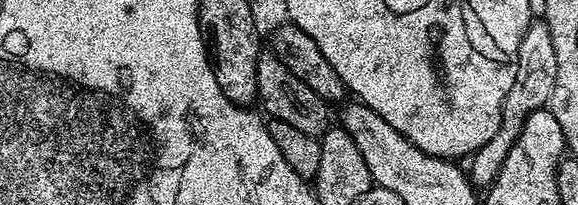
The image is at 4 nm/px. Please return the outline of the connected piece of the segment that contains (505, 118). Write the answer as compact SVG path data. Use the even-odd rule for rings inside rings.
M542 19L532 20L518 47L516 78L505 97L505 103L502 104L501 126L492 139L470 158L469 176L472 185L485 189L495 181L506 155L509 155L513 143L524 127L525 119L532 111L544 108L550 102L556 79L557 55L554 54L552 35L549 33L547 22Z

